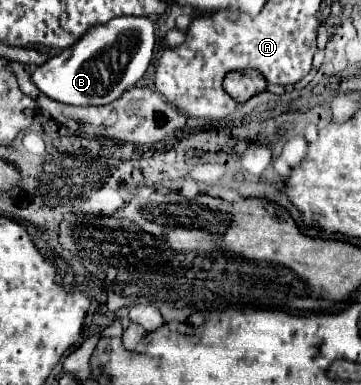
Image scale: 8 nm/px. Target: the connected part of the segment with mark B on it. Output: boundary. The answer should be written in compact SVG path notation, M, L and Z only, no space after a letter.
M115 17L105 25L95 25L87 35L83 35L73 47L63 49L59 55L47 59L43 65L33 69L33 83L51 99L65 103L65 105L109 105L123 95L125 89L135 85L147 71L155 47L155 27L149 17Z

